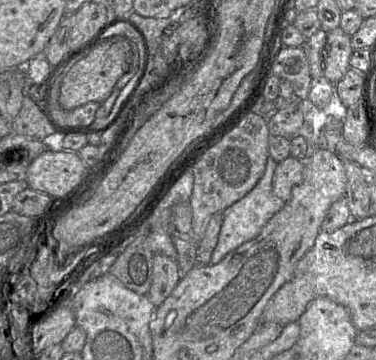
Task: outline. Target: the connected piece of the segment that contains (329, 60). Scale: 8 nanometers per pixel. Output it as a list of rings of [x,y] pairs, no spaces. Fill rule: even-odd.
[[[340,26],[327,32],[324,49],[324,76],[336,85],[351,68],[350,57],[354,49],[351,46],[351,36]]]

